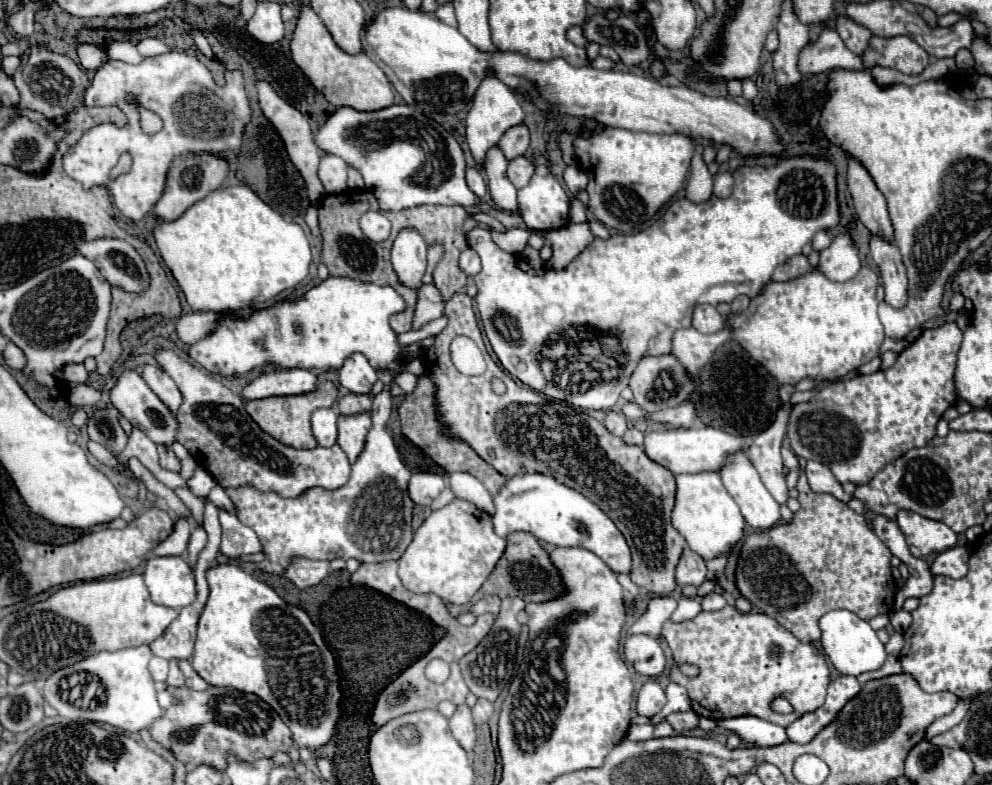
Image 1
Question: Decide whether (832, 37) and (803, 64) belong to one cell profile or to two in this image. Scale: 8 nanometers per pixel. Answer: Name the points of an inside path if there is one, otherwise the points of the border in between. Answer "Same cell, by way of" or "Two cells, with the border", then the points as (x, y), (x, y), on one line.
Same cell, by way of (805, 61)

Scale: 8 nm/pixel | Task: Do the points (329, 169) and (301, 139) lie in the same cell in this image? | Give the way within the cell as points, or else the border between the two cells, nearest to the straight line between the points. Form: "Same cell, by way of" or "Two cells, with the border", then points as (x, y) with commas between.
Two cells, with the border (322, 155), (319, 162), (319, 169), (317, 174), (327, 194)

